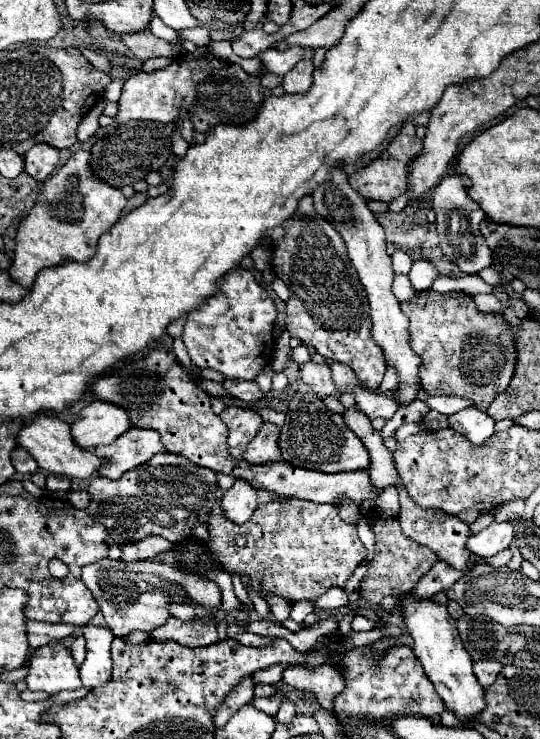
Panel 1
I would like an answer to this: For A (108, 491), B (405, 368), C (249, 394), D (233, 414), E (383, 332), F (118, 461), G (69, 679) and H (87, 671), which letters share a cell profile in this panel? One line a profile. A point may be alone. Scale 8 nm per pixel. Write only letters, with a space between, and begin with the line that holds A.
A
B E
C
D
F
G
H

